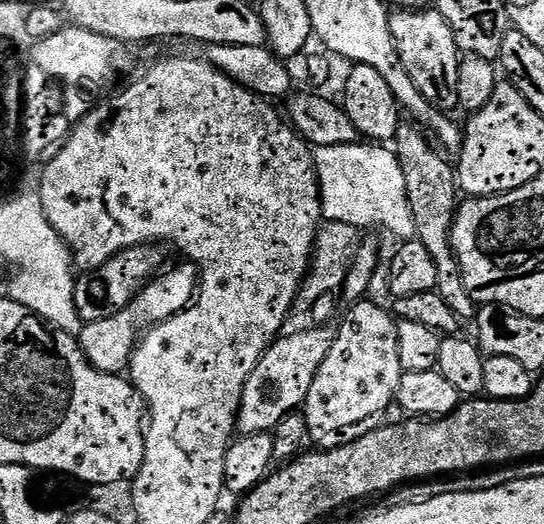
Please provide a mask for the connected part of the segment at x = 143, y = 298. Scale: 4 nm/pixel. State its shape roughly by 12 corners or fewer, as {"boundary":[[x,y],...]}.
{"boundary":[[182,261],[77,342],[97,371],[120,375],[137,334],[186,310],[199,270]]}

